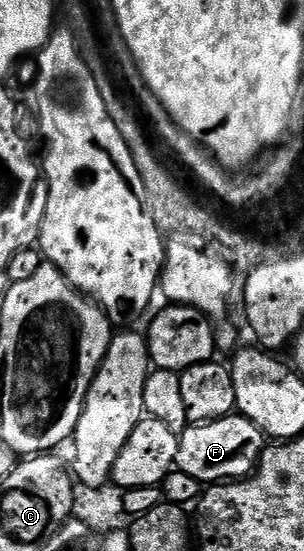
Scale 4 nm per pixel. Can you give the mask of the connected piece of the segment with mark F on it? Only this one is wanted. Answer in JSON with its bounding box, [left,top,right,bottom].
[177,414,267,482]

